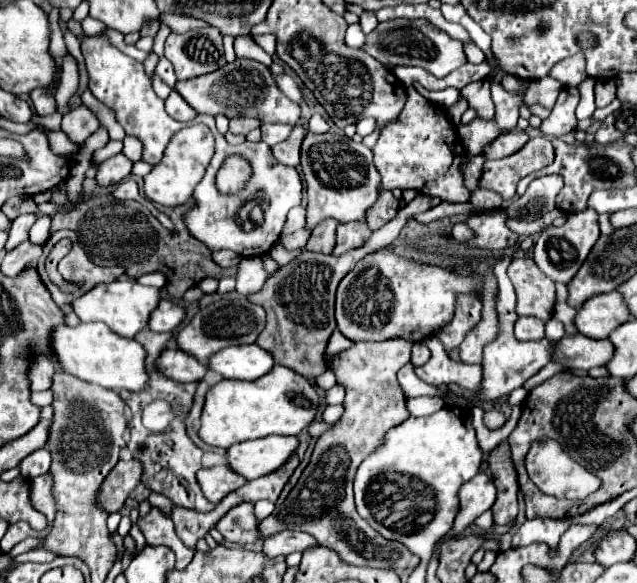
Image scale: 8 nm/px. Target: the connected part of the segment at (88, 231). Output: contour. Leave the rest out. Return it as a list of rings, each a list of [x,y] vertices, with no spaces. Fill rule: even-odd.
[[[87,177],[83,183],[83,201],[75,213],[69,215],[55,215],[51,221],[51,233],[59,229],[71,229],[79,237],[79,245],[87,249],[85,253],[95,265],[109,267],[109,265],[123,265],[129,277],[141,277],[151,271],[163,271],[167,277],[167,289],[173,297],[183,297],[187,289],[199,283],[205,277],[235,277],[235,269],[221,269],[207,245],[195,239],[189,229],[185,227],[185,213],[187,205],[177,209],[177,225],[173,231],[161,227],[161,223],[137,201],[117,201],[109,197],[109,189],[101,189],[95,183],[95,177]]]

